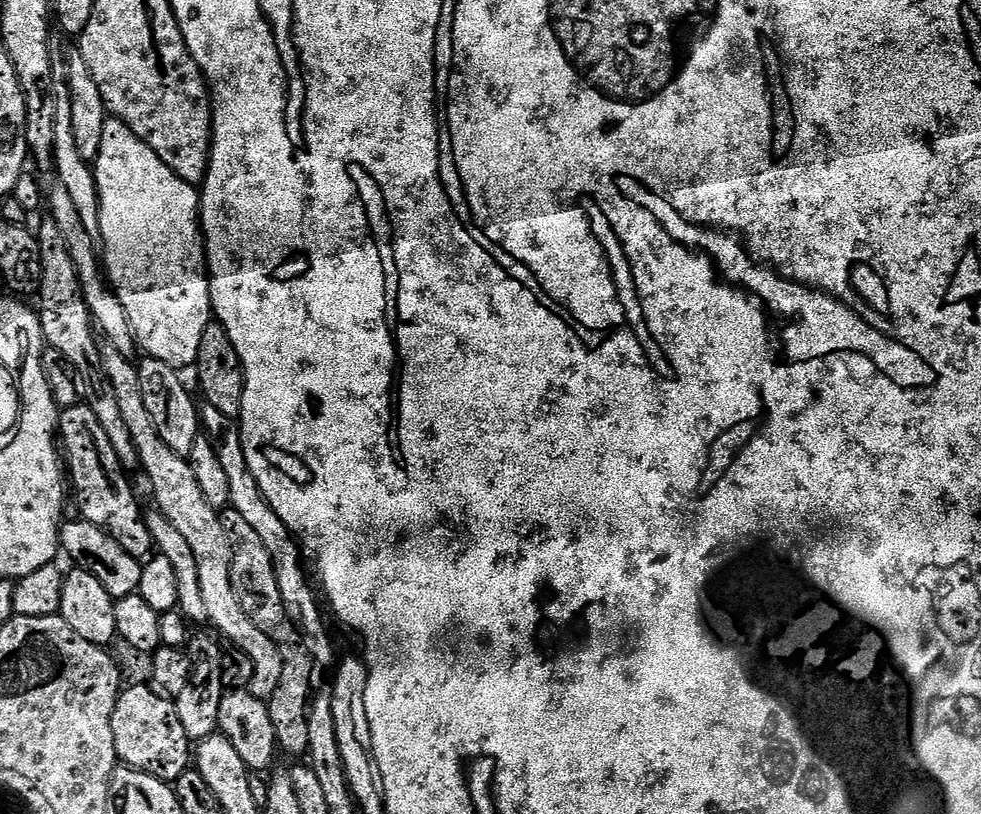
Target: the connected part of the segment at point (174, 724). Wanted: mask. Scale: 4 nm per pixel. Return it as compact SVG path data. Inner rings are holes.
M155 682L127 685L120 693L112 725L117 757L127 767L165 782L175 782L183 772L189 771L194 744L182 726L175 703L162 685Z

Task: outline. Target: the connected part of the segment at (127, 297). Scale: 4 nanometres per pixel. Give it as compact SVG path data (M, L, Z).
M110 118L104 127L100 153L94 158L94 187L100 195L100 235L99 239L104 240L108 247L108 260L106 256L106 279L112 285L117 298L122 302L126 310L126 318L130 318L132 332L136 336L136 343L139 351L147 359L166 362L166 366L177 370L191 369L198 358L198 346L202 346L202 334L208 324L213 323L214 313L212 311L212 299L210 298L210 286L208 285L208 265L206 263L206 247L204 244L204 233L200 217L200 192L193 185L188 184L138 134L122 120Z

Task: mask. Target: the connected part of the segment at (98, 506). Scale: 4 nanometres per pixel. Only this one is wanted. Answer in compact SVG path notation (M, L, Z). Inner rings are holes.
M79 402L61 411L58 440L66 457L66 472L70 477L71 491L72 488L76 491L79 515L110 533L114 542L118 542L118 546L126 550L126 554L137 558L147 557L154 545L144 521L145 513L140 512L136 492L132 489L131 482L124 477L126 469L118 454L114 454L114 446L110 446L106 430L102 430L98 417L94 415L94 410L90 410L88 403Z

